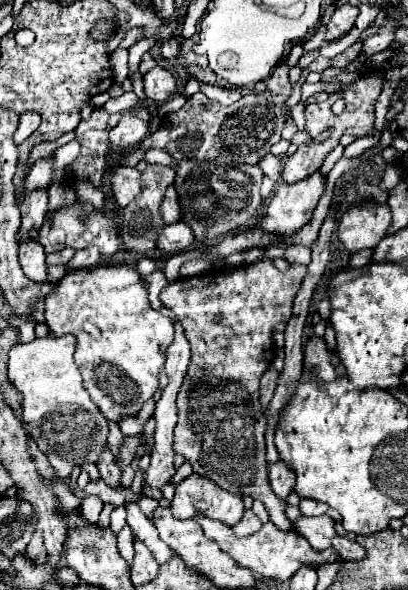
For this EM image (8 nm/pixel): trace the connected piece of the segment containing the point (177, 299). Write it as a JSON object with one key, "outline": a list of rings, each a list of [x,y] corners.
{"outline":[[[257,261],[253,265],[221,267],[211,269],[205,275],[177,279],[175,283],[169,283],[159,295],[163,307],[171,309],[179,317],[179,323],[191,345],[191,363],[177,395],[179,421],[175,425],[173,451],[177,455],[183,455],[197,475],[211,479],[225,491],[235,495],[251,495],[253,499],[259,499],[267,507],[271,521],[285,531],[291,529],[291,521],[285,517],[287,503],[275,497],[267,479],[263,439],[267,417],[261,413],[259,381],[273,361],[273,325],[291,317],[291,307],[285,305],[283,299],[297,295],[305,273],[307,267],[299,263],[293,263],[285,273],[281,273],[273,265],[273,261]]]}

